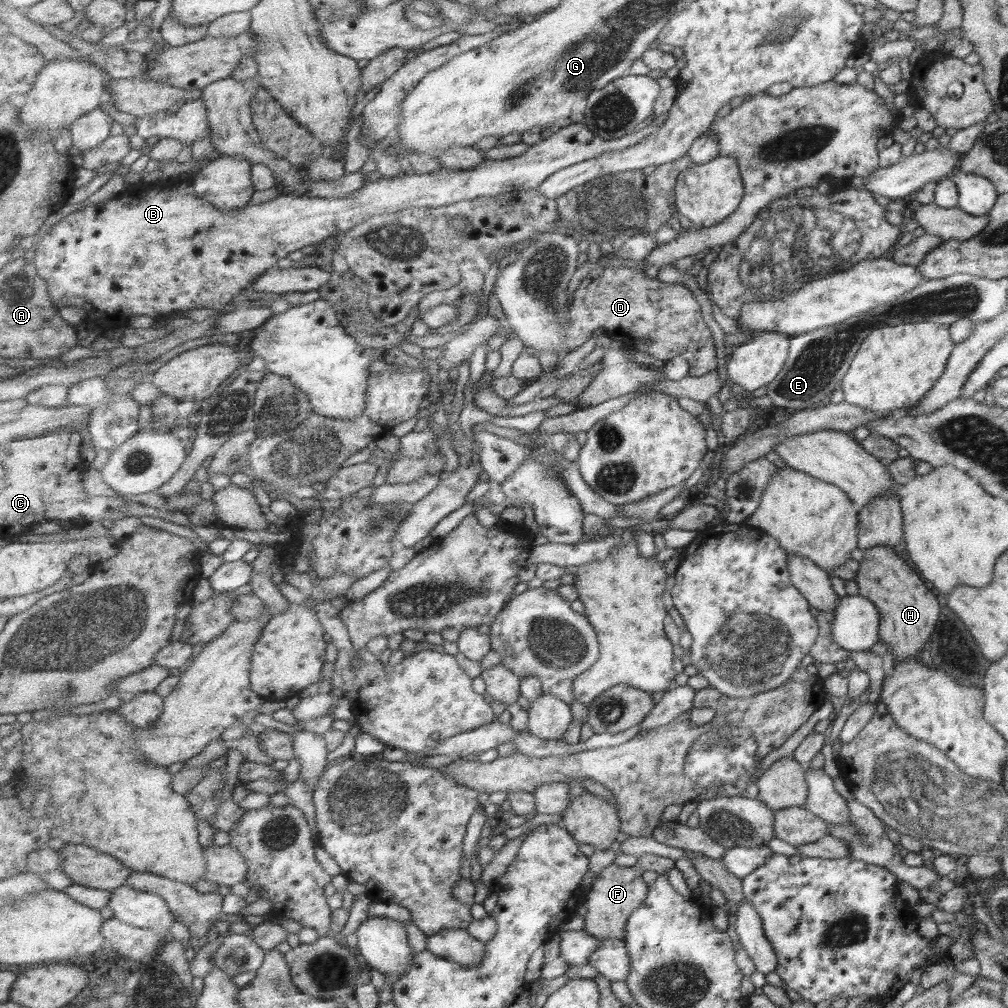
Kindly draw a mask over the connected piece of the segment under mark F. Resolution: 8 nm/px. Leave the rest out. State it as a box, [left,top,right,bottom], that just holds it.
[583,863,650,940]

